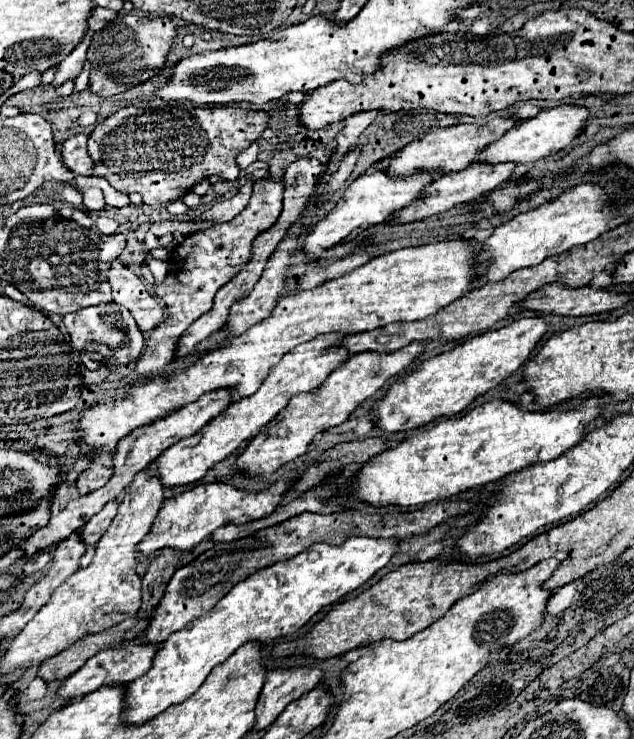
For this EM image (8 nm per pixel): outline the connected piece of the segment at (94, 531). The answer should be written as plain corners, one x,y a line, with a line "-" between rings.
111,501
107,503
95,517
91,517
81,529
79,529
79,537
85,545
95,545
103,535
105,531
109,529
113,517
117,515
117,501

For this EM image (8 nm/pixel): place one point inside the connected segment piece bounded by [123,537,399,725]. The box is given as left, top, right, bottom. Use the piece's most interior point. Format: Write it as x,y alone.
277,601

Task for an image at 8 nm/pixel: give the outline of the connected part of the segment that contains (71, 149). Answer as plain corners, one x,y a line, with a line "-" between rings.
75,133
73,137
63,141
61,157
75,175
91,175
93,173
91,157
87,155
87,139
89,139
87,133

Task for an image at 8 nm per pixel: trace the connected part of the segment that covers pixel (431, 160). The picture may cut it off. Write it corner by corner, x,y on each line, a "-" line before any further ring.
497,117
497,119
493,119
485,125
453,125
453,127
445,127
445,129
435,129
429,135
425,135
423,139
413,141
407,147
403,147
401,151
397,151
391,157
389,167
385,169
385,173
389,177
409,177
417,171
427,171
427,173
463,171
465,167
469,167
475,161
477,151
481,151
491,141
503,137
515,125
517,125
517,121
511,119
511,117
505,117
505,119

